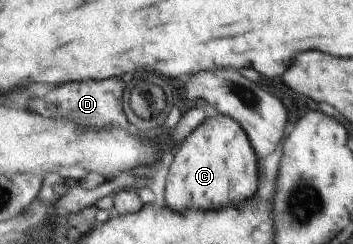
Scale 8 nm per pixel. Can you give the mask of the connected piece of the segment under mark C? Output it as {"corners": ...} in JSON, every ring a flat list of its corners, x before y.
{"corners":[[224,114,205,117,175,148,164,180,165,204,181,212,185,208,211,210,227,206,231,202,241,202,255,192,255,168,255,154,241,130,241,125]]}

